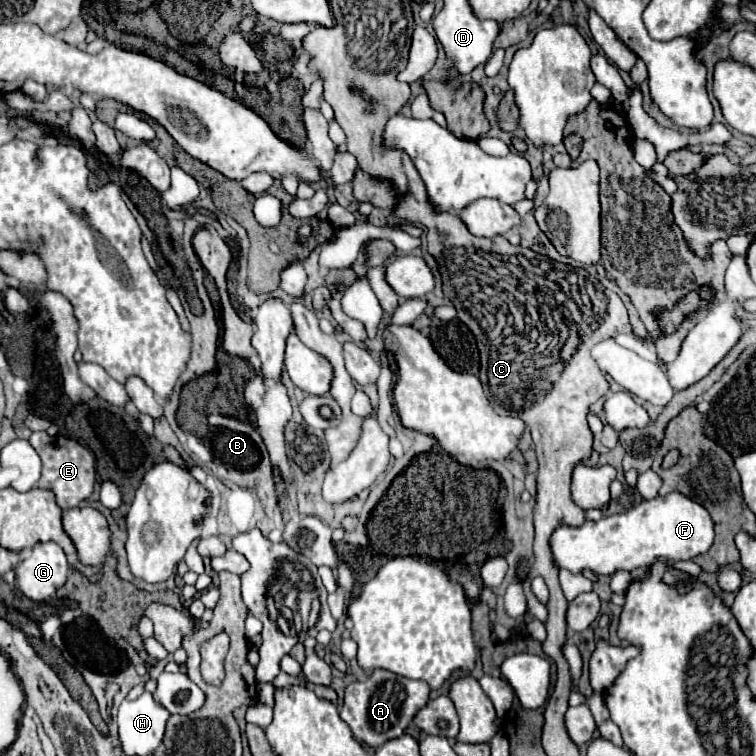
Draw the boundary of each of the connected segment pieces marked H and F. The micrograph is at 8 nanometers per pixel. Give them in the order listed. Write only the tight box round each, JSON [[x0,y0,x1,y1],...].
[[119,693,169,755],[551,493,713,575]]

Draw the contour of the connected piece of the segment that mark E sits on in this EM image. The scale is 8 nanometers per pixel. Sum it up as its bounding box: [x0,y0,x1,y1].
[29,431,97,509]

